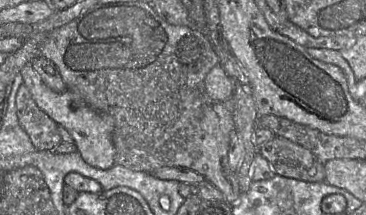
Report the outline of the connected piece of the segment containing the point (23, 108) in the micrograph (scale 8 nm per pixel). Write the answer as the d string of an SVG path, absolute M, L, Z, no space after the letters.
M24 84L17 91L16 114L37 151L53 151L62 142L58 124L37 106Z

